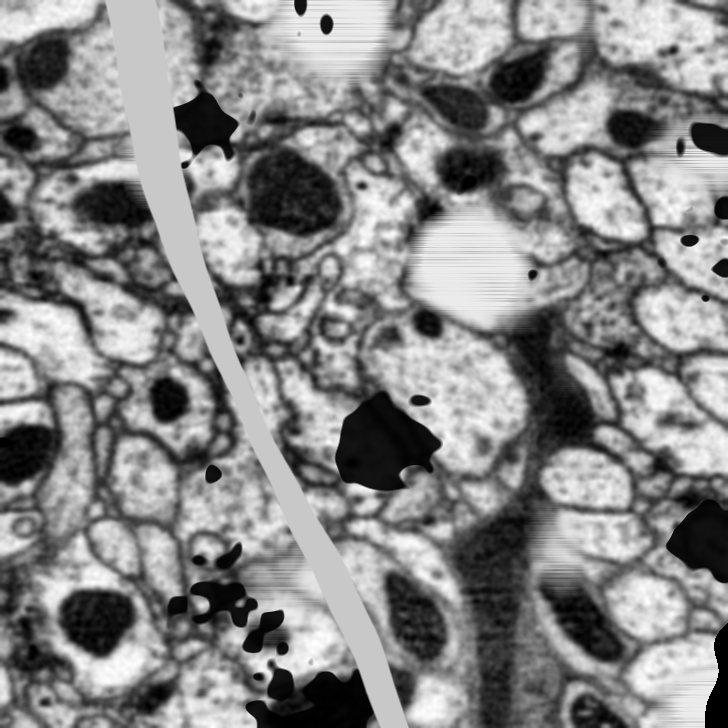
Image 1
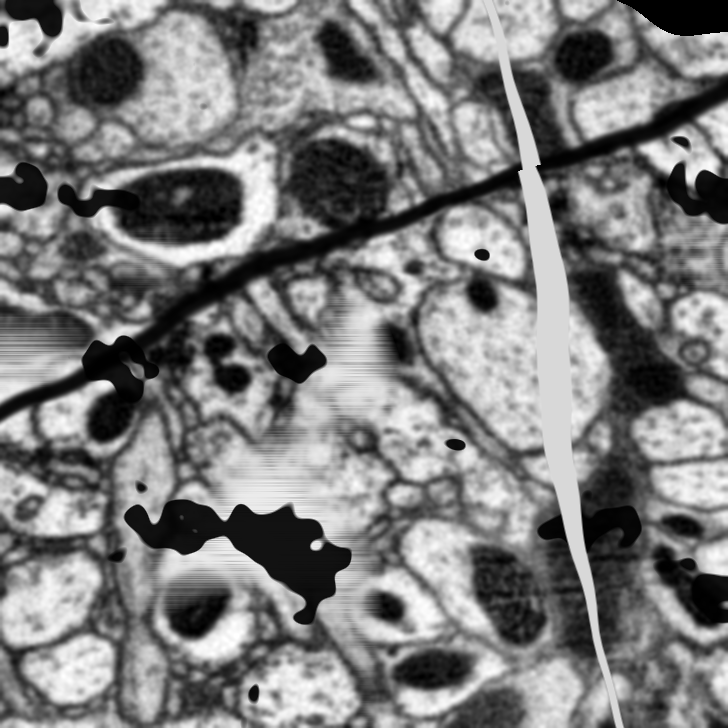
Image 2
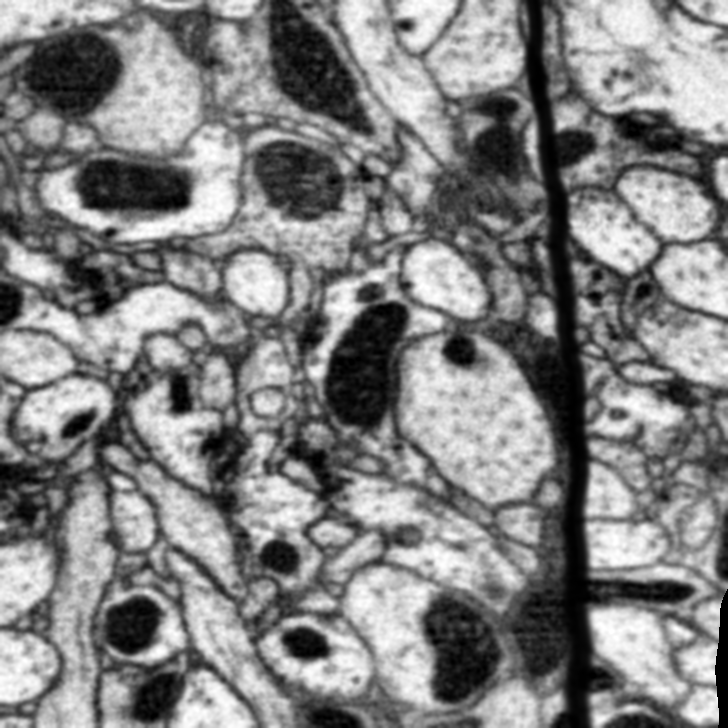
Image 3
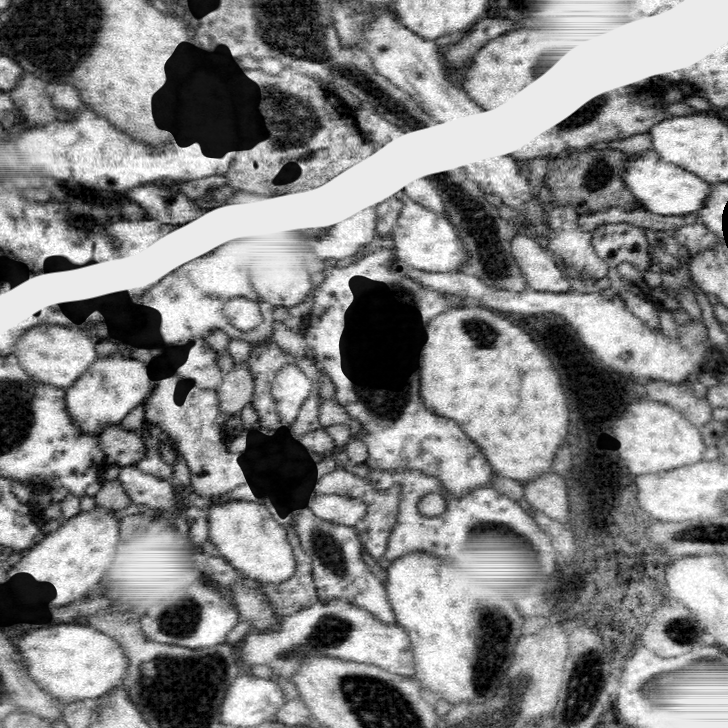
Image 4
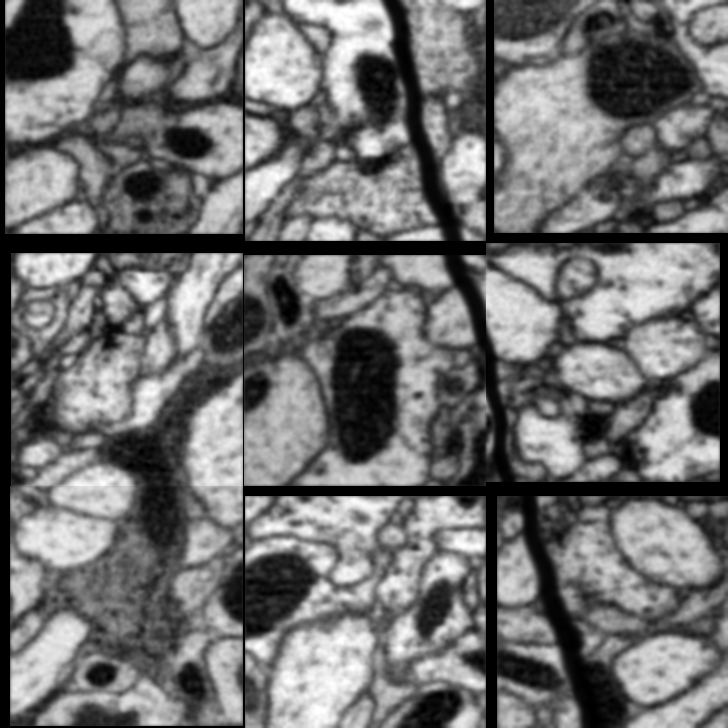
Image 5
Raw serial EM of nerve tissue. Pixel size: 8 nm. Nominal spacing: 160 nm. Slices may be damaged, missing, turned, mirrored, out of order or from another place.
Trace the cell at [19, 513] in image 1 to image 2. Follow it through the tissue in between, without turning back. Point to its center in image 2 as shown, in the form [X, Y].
[63, 514]

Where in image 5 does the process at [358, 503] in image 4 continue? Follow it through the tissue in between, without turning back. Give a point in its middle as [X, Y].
[473, 542]

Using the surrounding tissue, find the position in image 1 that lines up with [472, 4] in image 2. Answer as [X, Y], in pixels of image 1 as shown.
[431, 28]

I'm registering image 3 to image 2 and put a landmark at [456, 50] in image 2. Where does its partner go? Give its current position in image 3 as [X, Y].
[424, 67]

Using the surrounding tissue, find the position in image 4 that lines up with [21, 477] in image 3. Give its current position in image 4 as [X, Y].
[56, 483]

